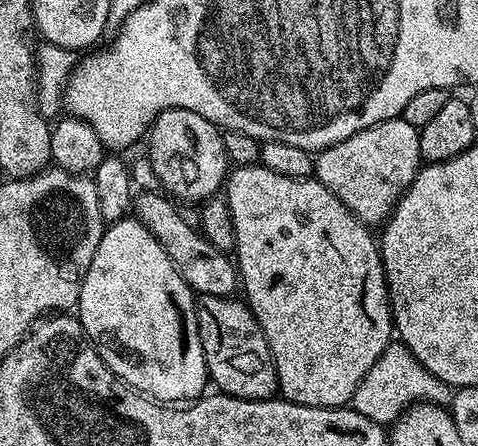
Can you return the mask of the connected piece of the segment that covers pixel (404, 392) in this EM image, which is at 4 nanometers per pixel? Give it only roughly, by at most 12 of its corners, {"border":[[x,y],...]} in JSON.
{"border":[[401,343],[361,379],[350,408],[390,426],[411,405],[450,406]]}

